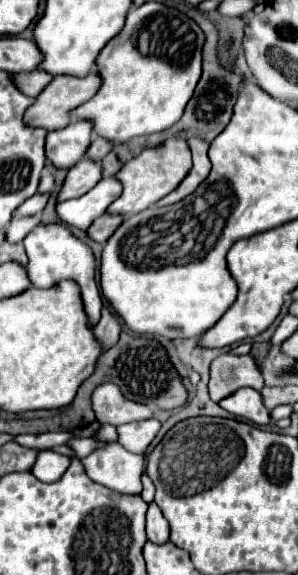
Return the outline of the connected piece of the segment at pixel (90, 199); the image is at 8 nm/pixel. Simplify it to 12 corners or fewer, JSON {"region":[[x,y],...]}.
{"region":[[105,177],[83,197],[59,203],[67,225],[87,231],[121,193]]}

